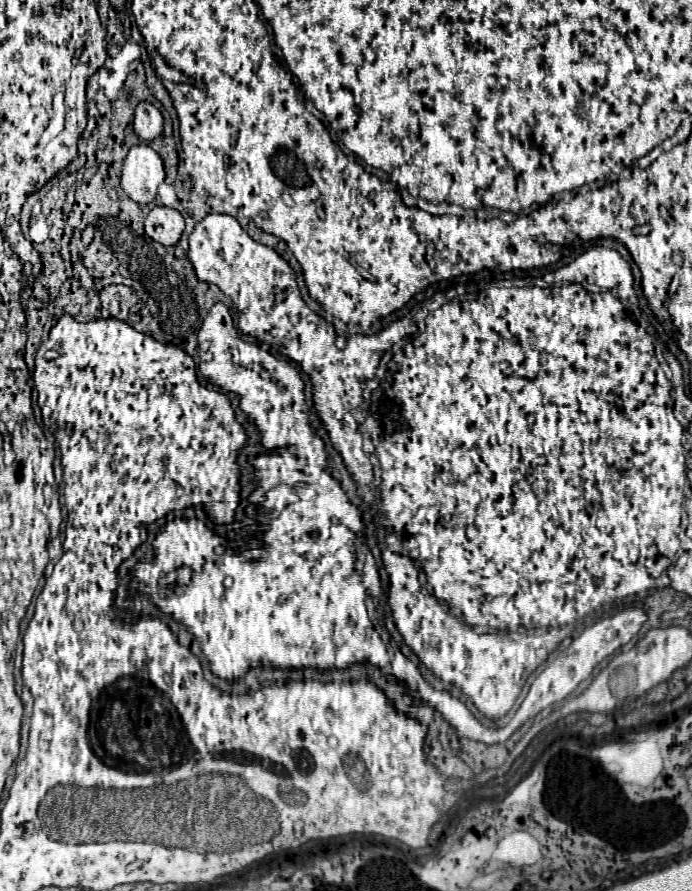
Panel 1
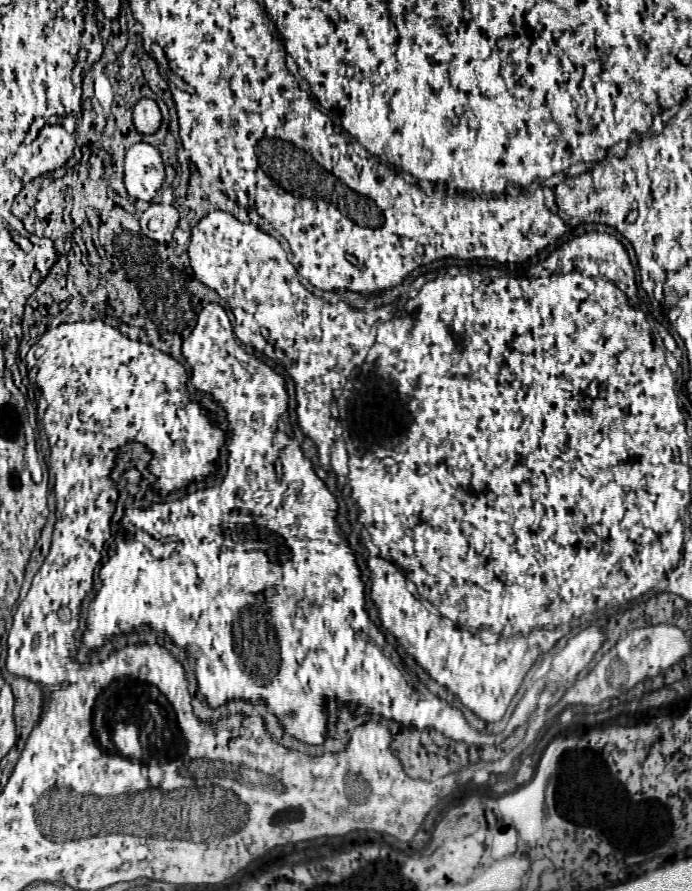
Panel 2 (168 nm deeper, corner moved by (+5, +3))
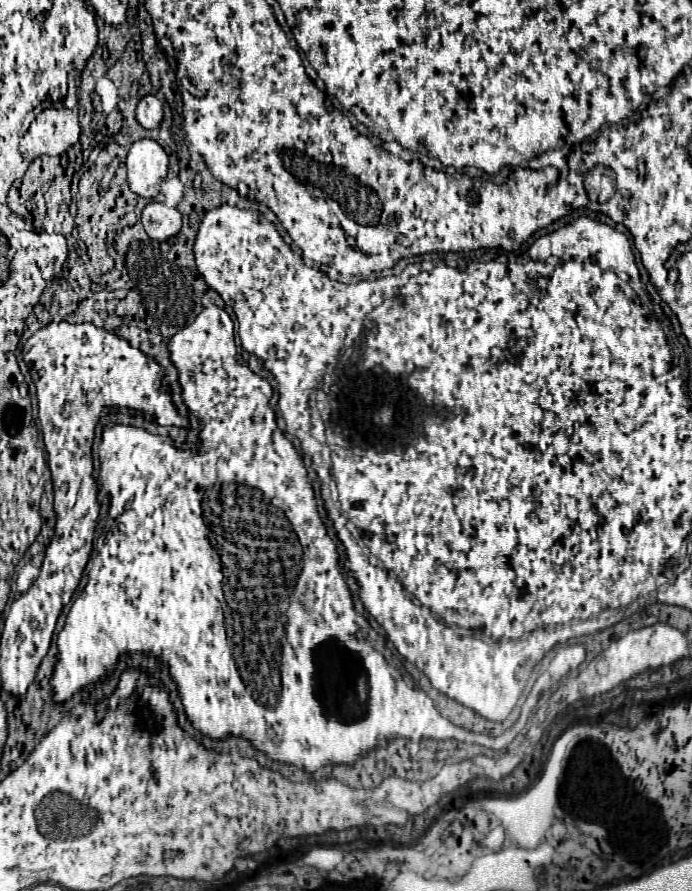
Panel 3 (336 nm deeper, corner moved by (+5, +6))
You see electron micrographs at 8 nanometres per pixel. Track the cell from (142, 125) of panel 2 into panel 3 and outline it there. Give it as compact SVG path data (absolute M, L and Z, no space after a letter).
M144 96L138 102L136 118L144 128L158 128L162 122L162 102L156 96Z

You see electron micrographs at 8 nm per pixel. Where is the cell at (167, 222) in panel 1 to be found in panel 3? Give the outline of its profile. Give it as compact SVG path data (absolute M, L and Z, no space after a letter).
M150 202L142 210L142 226L154 240L168 240L182 228L182 214L176 208L168 208L162 202Z

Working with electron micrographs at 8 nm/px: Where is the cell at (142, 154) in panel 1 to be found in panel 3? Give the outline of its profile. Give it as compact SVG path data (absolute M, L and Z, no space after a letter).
M136 140L128 152L126 168L130 190L152 200L160 194L160 184L166 178L168 154L156 140Z

